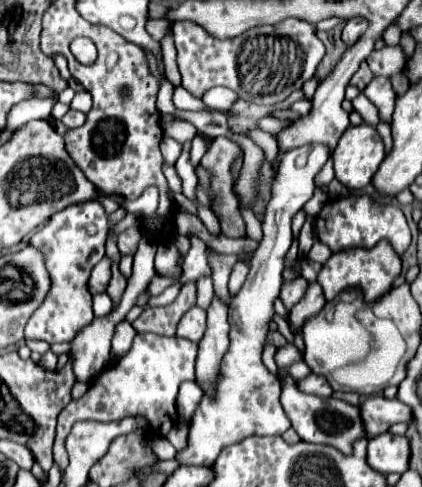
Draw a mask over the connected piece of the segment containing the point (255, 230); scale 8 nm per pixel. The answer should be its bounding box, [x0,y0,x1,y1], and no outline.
[240,208,262,243]

